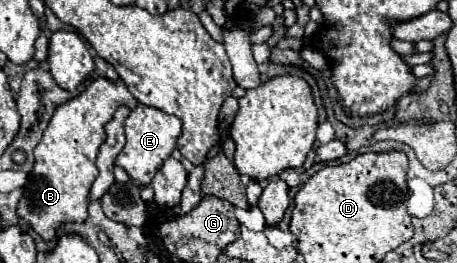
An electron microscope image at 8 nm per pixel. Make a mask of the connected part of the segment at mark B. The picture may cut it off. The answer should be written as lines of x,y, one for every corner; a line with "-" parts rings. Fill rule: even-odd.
98,77
76,99
62,103
54,111
42,141
34,149
36,163
28,183
24,185
24,195
18,205
20,219
26,221
26,225
32,225
42,239
52,239
64,221
84,221
88,217
88,195
98,175
94,161
106,139
104,125
122,105
128,109
138,105
126,83
122,79
112,81
108,77

